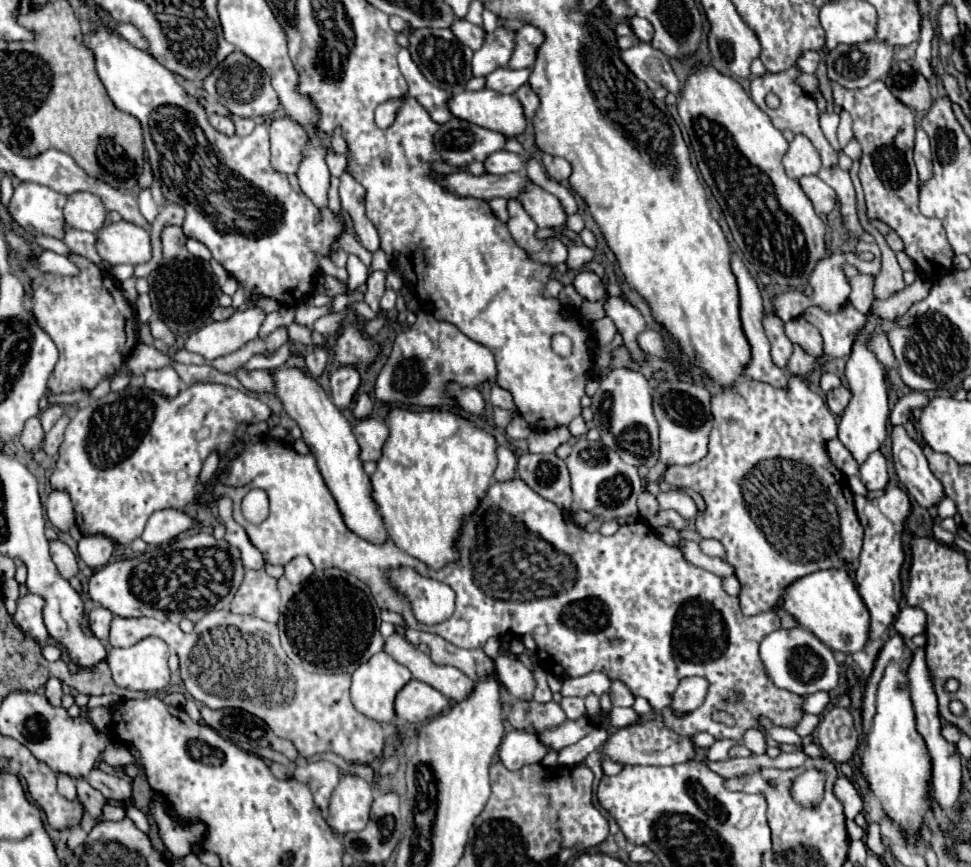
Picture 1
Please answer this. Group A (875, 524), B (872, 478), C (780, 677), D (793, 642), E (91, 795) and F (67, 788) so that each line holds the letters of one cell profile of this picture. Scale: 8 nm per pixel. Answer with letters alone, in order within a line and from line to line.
A
B
C D
E
F

